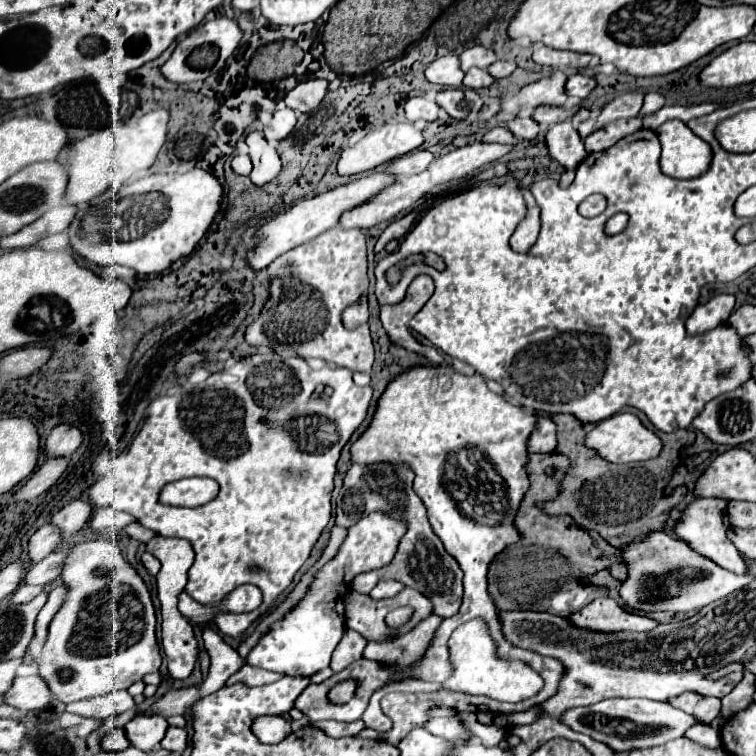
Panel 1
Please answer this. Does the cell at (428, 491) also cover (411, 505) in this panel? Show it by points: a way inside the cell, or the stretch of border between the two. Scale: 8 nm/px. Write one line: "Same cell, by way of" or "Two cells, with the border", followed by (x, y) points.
Two cells, with the border (411, 470), (412, 474), (414, 474), (413, 491), (421, 498), (423, 505), (425, 505), (427, 517), (431, 525)

